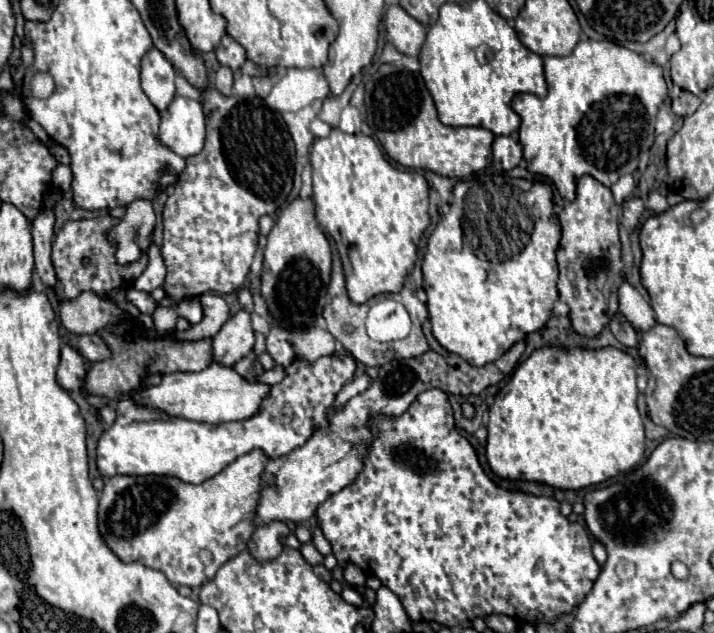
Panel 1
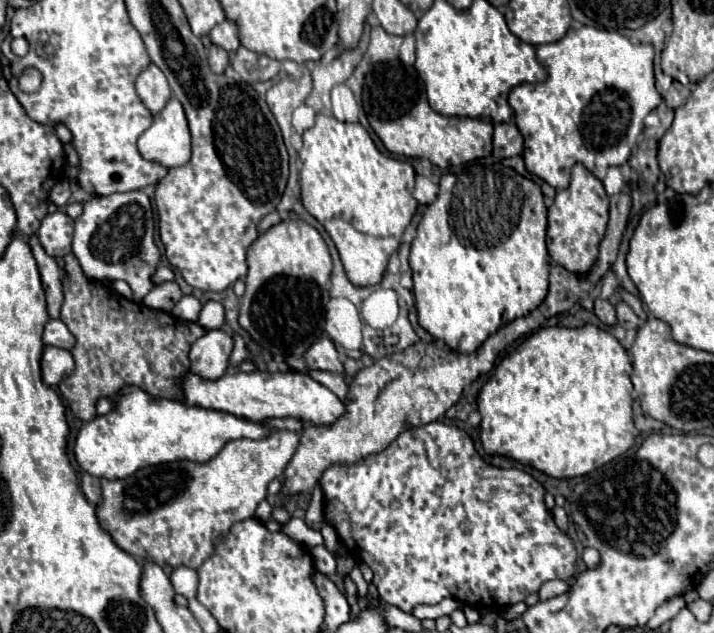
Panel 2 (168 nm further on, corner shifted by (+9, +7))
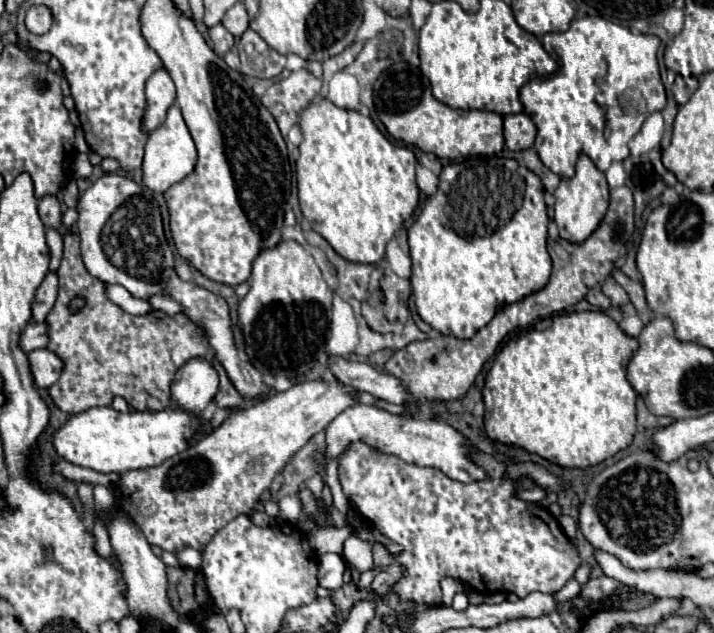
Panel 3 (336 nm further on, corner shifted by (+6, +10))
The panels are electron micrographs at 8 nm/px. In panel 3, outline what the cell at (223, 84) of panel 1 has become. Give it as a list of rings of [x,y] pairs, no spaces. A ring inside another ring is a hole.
[[[222,24],[210,28],[208,34],[210,34],[210,40],[212,40],[212,44],[214,44],[214,52],[216,52],[218,56],[224,56],[224,54],[232,48],[232,44],[234,44],[234,36],[232,36]]]

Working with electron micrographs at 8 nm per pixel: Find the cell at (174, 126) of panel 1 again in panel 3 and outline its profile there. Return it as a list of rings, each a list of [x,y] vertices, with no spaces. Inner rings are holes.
[[[174,104],[174,106],[170,106],[166,120],[148,136],[148,142],[144,148],[144,164],[142,164],[144,184],[150,190],[162,194],[174,182],[180,182],[184,176],[188,176],[194,170],[194,164],[196,164],[194,140],[190,136],[190,130],[188,130],[184,118],[182,118],[180,108]]]

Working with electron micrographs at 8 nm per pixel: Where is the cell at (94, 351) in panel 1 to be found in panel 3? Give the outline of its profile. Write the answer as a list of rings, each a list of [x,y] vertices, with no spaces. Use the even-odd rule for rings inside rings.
[[[30,322],[26,326],[26,330],[22,332],[20,346],[26,352],[36,350],[36,348],[46,348],[48,346],[48,324],[46,322]]]

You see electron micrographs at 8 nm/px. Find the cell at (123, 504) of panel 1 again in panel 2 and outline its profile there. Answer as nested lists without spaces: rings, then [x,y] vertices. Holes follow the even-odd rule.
[[[273,429],[263,439],[235,439],[229,441],[211,461],[173,461],[155,467],[145,467],[127,479],[101,479],[103,501],[97,507],[97,519],[101,527],[111,535],[111,539],[129,555],[139,561],[155,561],[157,565],[169,563],[171,567],[191,567],[197,569],[213,553],[213,541],[223,537],[229,527],[237,521],[251,519],[257,505],[267,497],[269,481],[283,475],[291,457],[299,447],[301,433],[291,429]]]

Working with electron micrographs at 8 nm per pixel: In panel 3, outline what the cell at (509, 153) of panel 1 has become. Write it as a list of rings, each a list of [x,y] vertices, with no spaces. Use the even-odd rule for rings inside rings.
[[[520,112],[504,116],[504,140],[510,150],[518,152],[530,148],[534,144],[534,138],[536,138],[536,126],[528,114]]]

